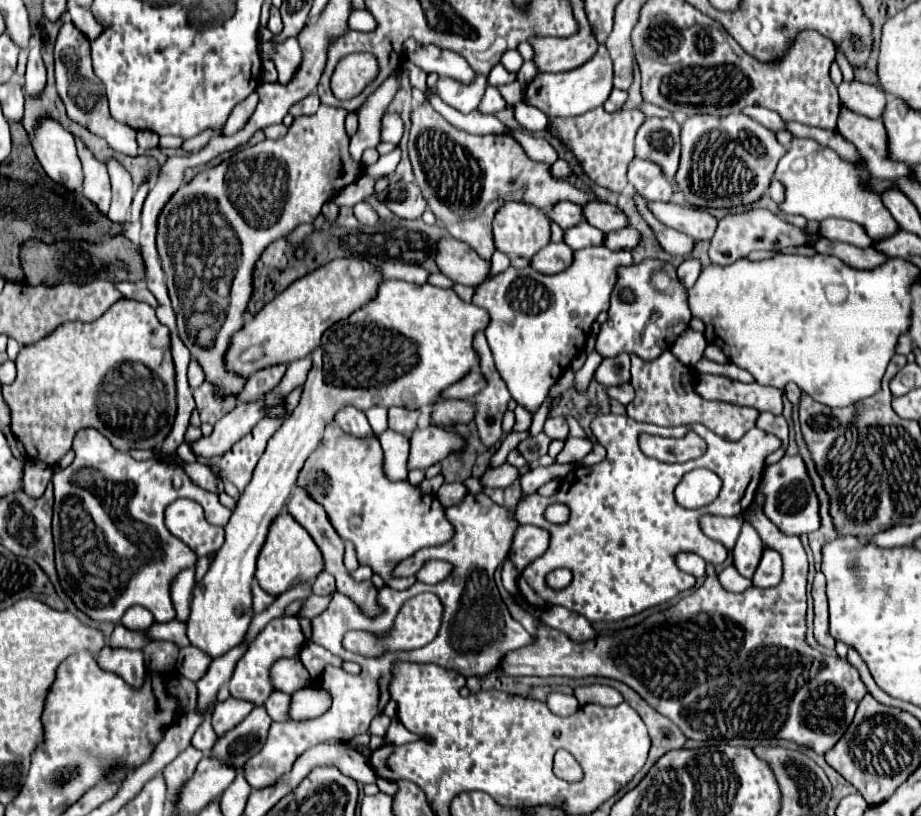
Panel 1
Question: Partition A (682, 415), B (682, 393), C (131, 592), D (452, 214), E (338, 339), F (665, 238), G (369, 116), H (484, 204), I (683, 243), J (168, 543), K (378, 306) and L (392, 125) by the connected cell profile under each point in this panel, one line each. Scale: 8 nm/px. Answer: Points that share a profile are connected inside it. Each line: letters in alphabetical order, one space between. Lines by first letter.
A B
C J
D H
E K
F I
G
L

